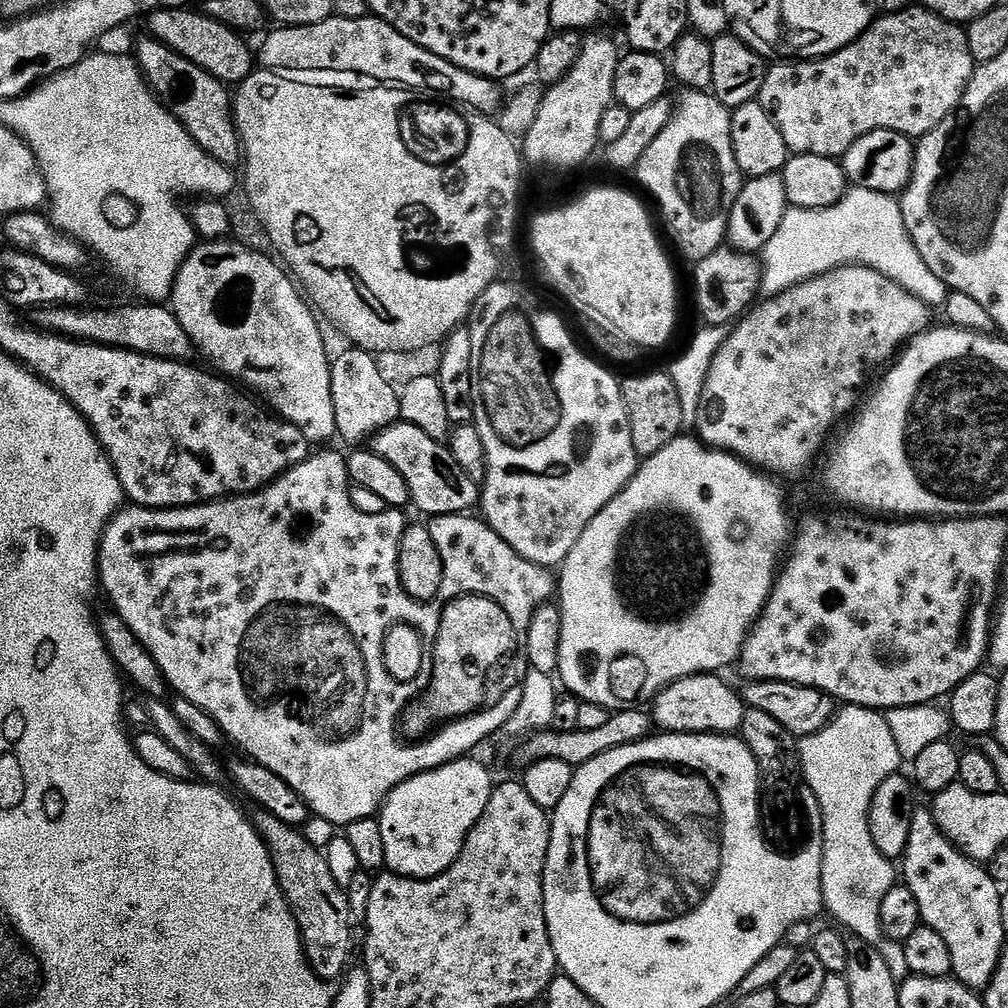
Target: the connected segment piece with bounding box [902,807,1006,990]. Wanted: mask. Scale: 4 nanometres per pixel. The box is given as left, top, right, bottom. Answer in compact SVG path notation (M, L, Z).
M917 807L912 813L910 842L904 851L903 864L902 880L918 902L921 921L938 930L946 938L946 946L950 946L952 976L973 990L991 985L1000 957L1006 952L1001 885L994 882L987 867L968 859L945 838L927 807Z

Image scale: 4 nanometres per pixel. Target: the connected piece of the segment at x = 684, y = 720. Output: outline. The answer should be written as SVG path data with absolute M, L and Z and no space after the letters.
M716 674L687 676L667 684L650 704L653 725L661 733L699 732L701 734L736 734L743 726L746 709L743 695Z

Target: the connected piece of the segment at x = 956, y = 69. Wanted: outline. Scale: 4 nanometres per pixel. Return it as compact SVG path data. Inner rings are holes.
M923 6L892 12L873 19L853 44L822 60L776 62L769 67L758 100L782 130L792 154L843 157L845 152L874 130L894 130L909 138L925 136L945 123L960 107L960 99L972 80L974 61L968 49L968 34L961 25L935 16Z

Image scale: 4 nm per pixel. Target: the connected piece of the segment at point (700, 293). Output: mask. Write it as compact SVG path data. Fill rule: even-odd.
M722 246L714 254L702 258L696 268L696 308L708 326L728 326L739 321L757 303L762 264L751 252L738 252Z

